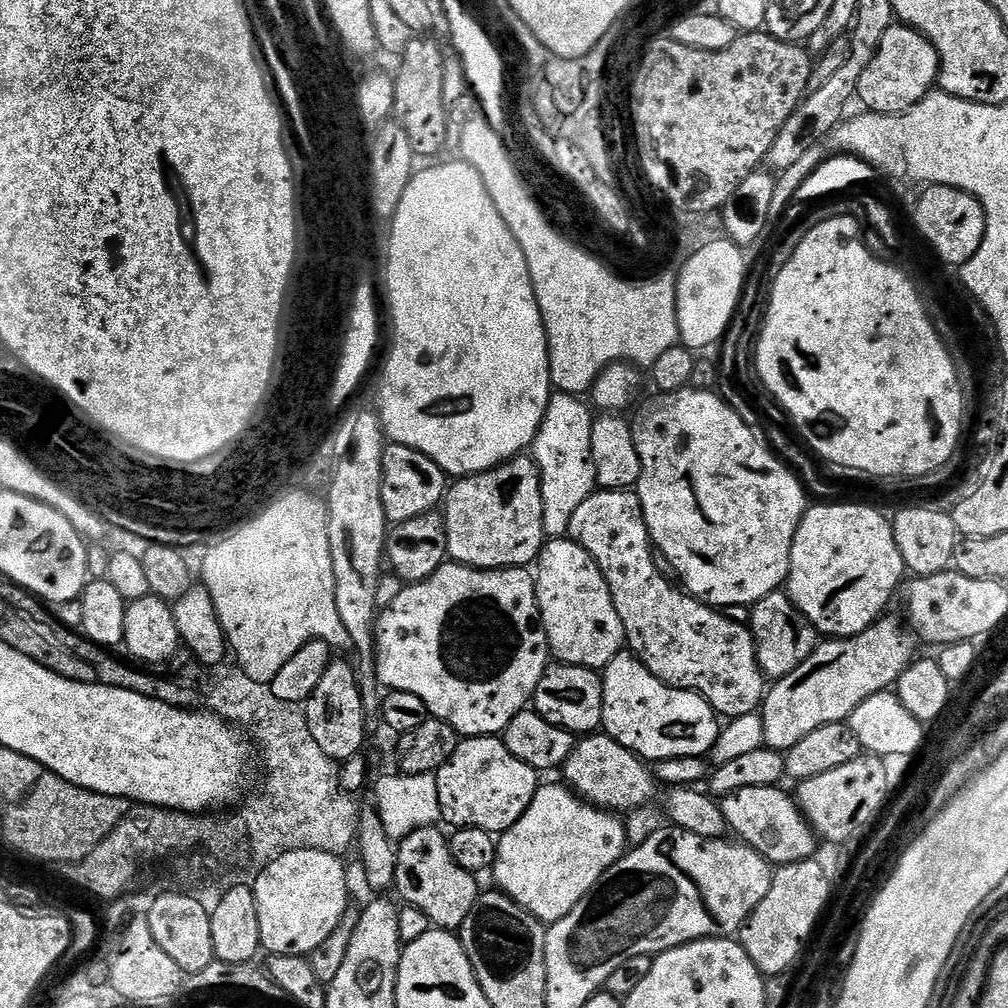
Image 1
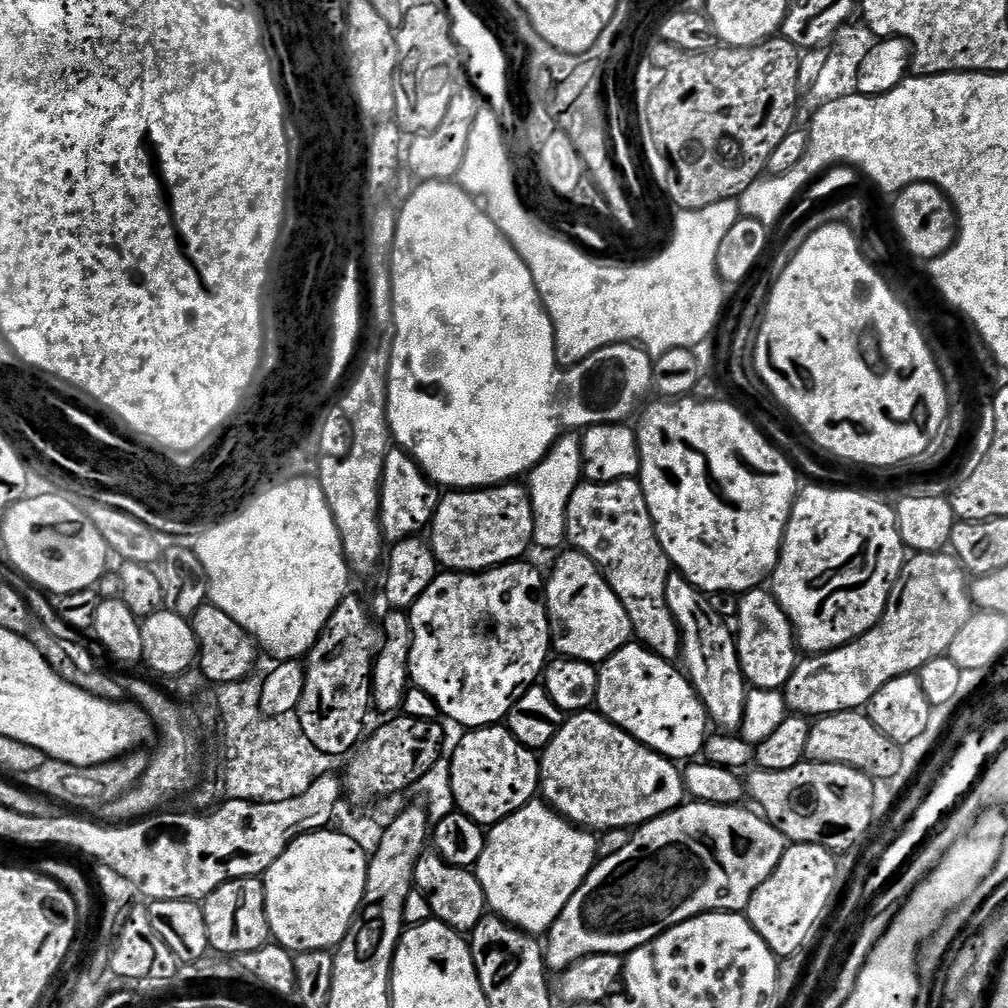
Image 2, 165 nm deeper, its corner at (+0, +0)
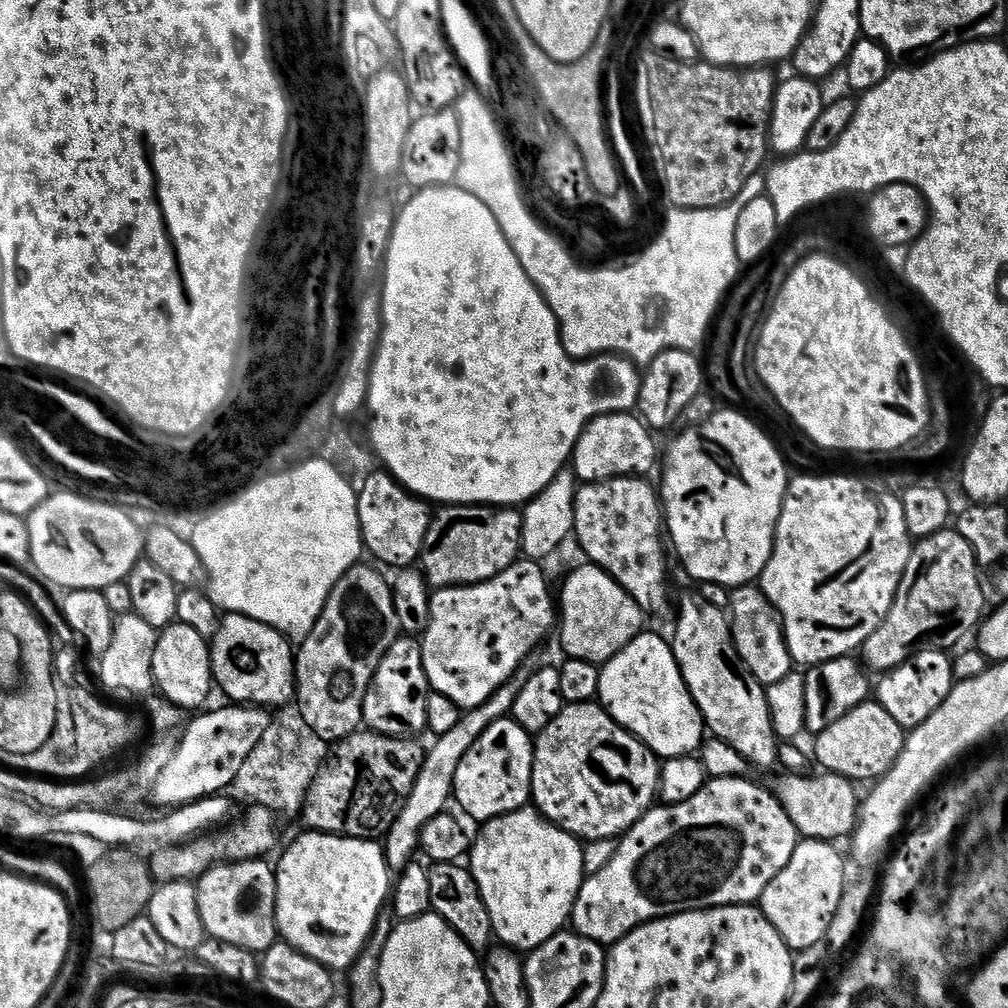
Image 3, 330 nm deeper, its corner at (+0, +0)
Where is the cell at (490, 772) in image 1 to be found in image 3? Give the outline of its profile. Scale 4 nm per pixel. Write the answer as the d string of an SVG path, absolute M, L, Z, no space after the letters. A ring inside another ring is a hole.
M511 718L494 722L458 762L452 791L455 803L460 803L459 811L469 821L487 822L525 807L532 799L533 751L533 737L519 722Z

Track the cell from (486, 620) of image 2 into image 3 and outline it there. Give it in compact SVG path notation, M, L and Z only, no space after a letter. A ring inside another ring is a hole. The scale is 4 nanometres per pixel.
M521 558L494 578L481 584L462 584L458 588L437 588L432 592L430 622L424 631L420 653L431 691L446 694L462 710L477 708L518 671L529 659L532 650L544 640L548 631L553 631L558 620L554 607L554 592L548 589L537 561Z

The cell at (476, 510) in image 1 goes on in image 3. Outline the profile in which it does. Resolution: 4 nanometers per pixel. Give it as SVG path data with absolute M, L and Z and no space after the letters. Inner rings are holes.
M444 506L439 511L432 517L418 561L429 589L481 584L521 559L523 515L515 507Z

